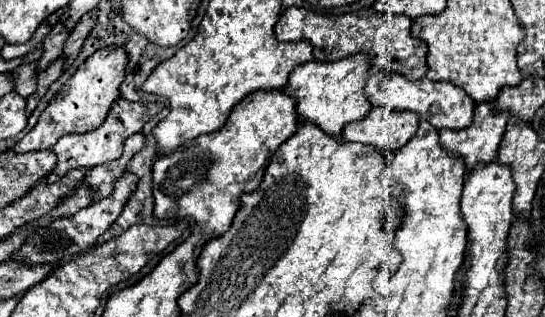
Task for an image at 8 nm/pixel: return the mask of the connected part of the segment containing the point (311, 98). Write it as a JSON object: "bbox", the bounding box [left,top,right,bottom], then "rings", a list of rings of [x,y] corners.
{"bbox":[283,53,371,135],"rings":[[[357,53],[339,61],[309,61],[293,69],[283,93],[299,101],[297,113],[301,121],[311,121],[325,133],[339,135],[347,123],[365,119],[365,115],[371,111],[371,103],[365,93],[369,67],[371,59],[365,53]]]}

